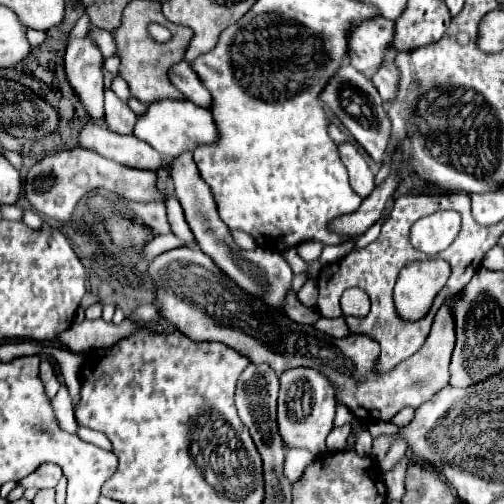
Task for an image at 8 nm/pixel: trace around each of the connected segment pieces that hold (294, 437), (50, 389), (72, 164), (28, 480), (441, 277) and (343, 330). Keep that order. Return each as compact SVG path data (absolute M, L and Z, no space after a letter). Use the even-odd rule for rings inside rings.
M293 367L283 371L281 375L281 391L279 391L279 431L283 435L283 443L287 447L307 449L315 455L323 455L327 451L325 437L333 429L335 419L335 389L331 381L313 367Z
M53 369L53 373L41 373L41 379L43 379L45 387L47 387L47 397L53 399L57 395L57 391L59 391L59 379L55 375L55 369Z
M71 149L71 151L61 151L51 157L45 157L43 161L35 163L25 181L25 197L29 203L39 211L43 217L51 217L57 221L67 221L77 205L77 201L87 195L93 189L107 189L113 191L125 199L137 201L137 203L153 203L153 201L163 201L163 193L157 187L157 173L155 171L145 171L145 169L135 169L127 165L119 165L115 161L109 161L95 151L87 149Z
M43 463L37 471L33 471L31 475L27 475L25 479L19 481L21 487L29 489L29 487L37 487L37 489L47 489L47 487L55 487L61 479L63 471L59 465L55 463Z
M441 259L407 263L395 283L395 305L403 319L423 317L437 293L445 287L451 267Z
M321 317L321 319L315 323L315 327L317 327L321 333L333 335L333 337L347 337L347 335L351 333L343 317L341 317L341 319L325 319L325 317Z

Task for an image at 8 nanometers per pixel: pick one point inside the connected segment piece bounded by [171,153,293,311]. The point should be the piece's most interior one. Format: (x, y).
(265, 274)

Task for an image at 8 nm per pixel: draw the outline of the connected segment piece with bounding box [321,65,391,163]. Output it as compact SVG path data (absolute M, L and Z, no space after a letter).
M345 65L327 83L321 101L341 119L341 123L359 141L359 145L375 159L375 163L381 163L391 141L391 119L383 109L383 99L379 97L373 81L355 71L351 65Z

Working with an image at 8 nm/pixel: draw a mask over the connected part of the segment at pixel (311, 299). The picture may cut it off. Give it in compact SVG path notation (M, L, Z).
M307 281L303 289L297 293L297 298L307 307L315 307L318 297L318 287L313 281Z

